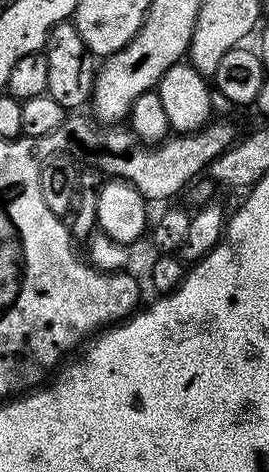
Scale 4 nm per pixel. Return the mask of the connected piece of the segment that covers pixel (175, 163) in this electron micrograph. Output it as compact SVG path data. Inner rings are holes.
M82 112L67 115L66 119L72 122L72 128L76 128L74 134L90 136L97 149L106 149L111 170L120 172L119 177L132 183L138 192L142 191L142 186L150 186L150 196L146 200L150 204L158 204L165 198L174 198L182 189L186 190L209 167L213 158L229 150L236 142L232 123L224 122L228 120L211 120L201 130L192 134L175 133L167 137L157 148L151 148L139 141L133 131L125 125L112 124L100 131L97 130L97 121L89 115L84 115Z

